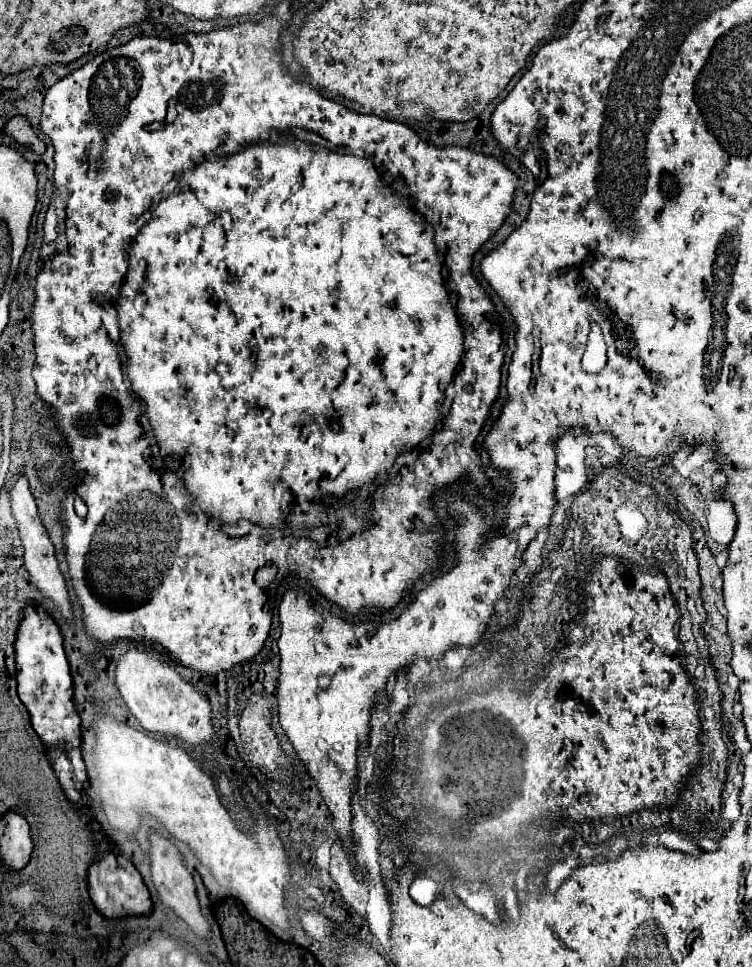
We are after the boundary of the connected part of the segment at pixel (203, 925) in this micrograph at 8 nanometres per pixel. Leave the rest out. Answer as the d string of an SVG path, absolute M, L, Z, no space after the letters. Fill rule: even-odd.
M153 830L149 834L149 860L151 860L151 878L153 884L159 892L159 900L173 908L175 914L185 920L189 924L189 928L199 936L199 938L207 938L209 936L209 924L203 918L201 910L199 910L199 902L197 902L197 894L195 894L195 884L193 884L193 876L191 872L185 868L183 856L179 852L179 848L165 836L161 836L157 830Z

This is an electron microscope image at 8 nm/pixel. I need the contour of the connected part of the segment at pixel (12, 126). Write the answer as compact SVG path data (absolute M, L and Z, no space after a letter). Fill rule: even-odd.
M21 114L13 116L13 118L7 122L5 132L7 132L9 136L13 136L19 144L31 146L31 150L33 150L35 154L43 154L43 152L45 152L45 142L35 134L35 130L33 130L31 122L27 120L27 116L21 116Z

